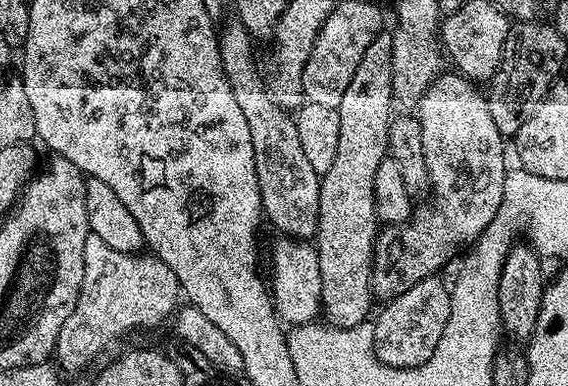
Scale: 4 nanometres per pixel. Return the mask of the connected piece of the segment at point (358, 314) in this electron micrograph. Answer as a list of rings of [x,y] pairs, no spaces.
[[[383,30],[375,38],[375,42],[371,42],[371,46],[367,46],[367,51],[363,53],[363,58],[359,61],[359,67],[356,68],[355,75],[351,77],[351,83],[348,84],[347,91],[343,94],[343,102],[339,102],[339,106],[336,108],[339,114],[339,146],[335,153],[335,162],[332,163],[331,170],[327,170],[327,174],[321,177],[321,189],[319,190],[319,222],[317,223],[315,249],[318,254],[319,271],[322,279],[321,311],[324,319],[335,328],[350,328],[351,326],[359,326],[360,324],[366,323],[366,321],[370,319],[369,307],[375,304],[375,297],[373,294],[373,247],[377,245],[379,221],[377,219],[377,207],[375,206],[375,194],[373,191],[375,190],[375,170],[379,170],[379,162],[383,162],[383,158],[387,155],[389,150],[389,122],[391,119],[389,107],[393,108],[395,104],[392,94],[392,46],[392,31]]]

